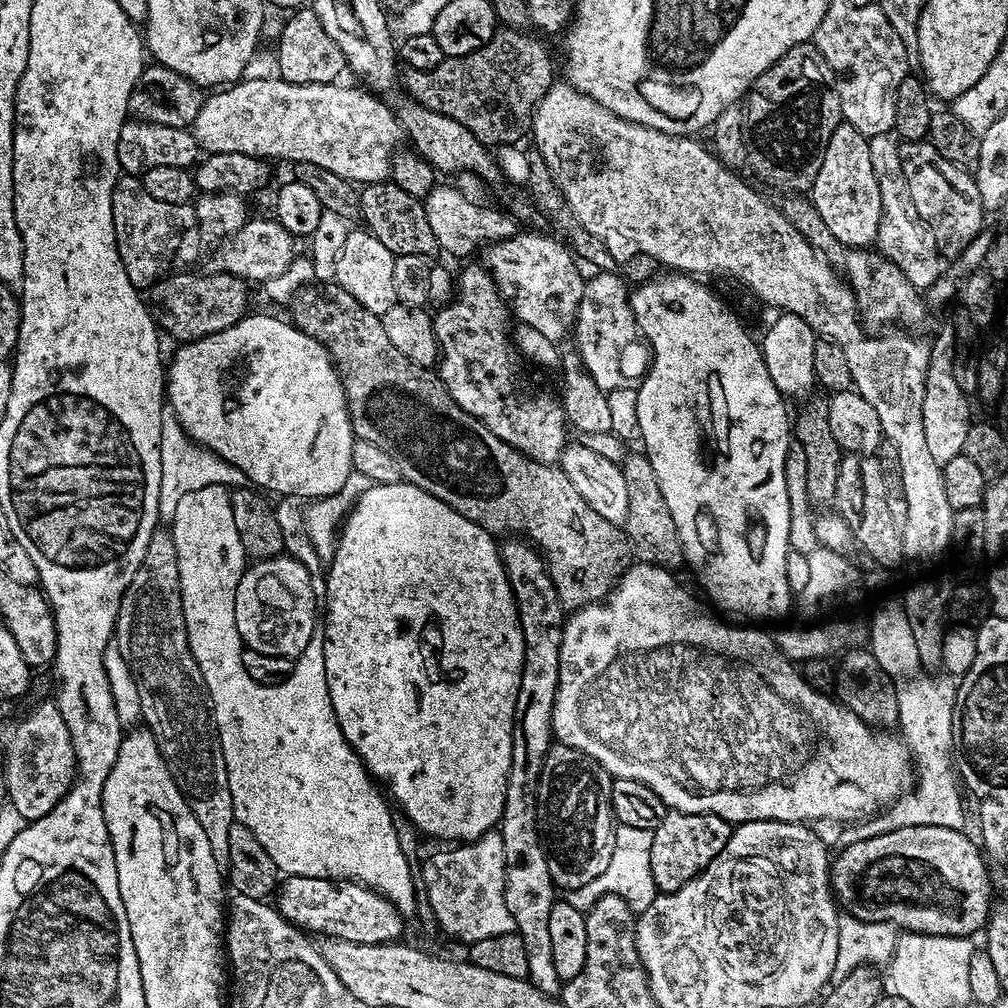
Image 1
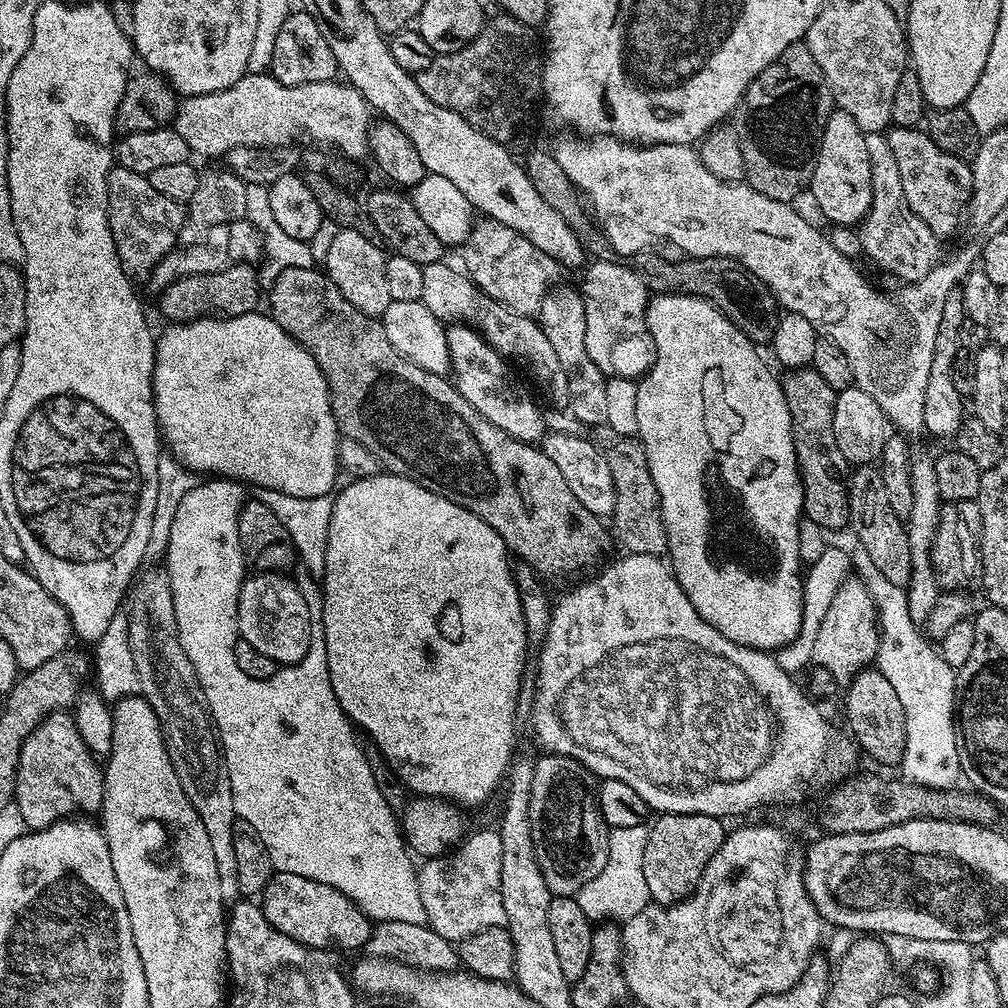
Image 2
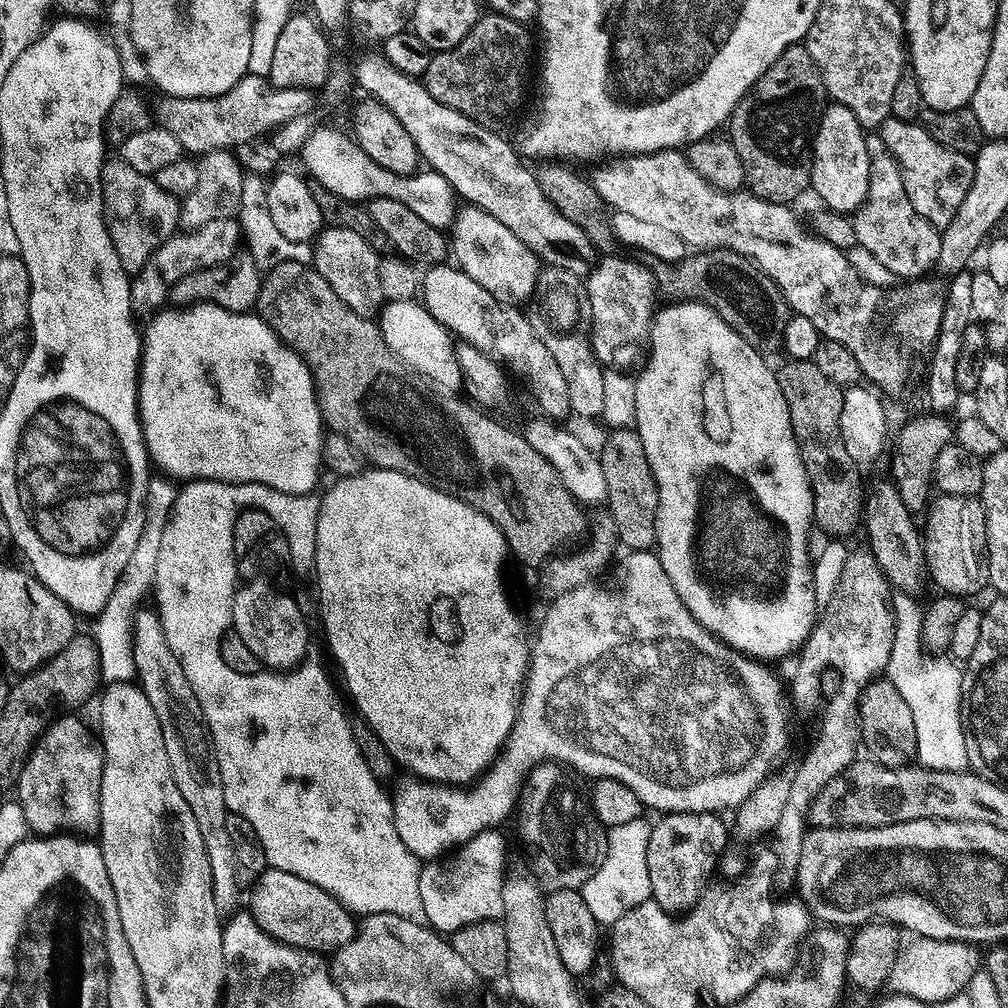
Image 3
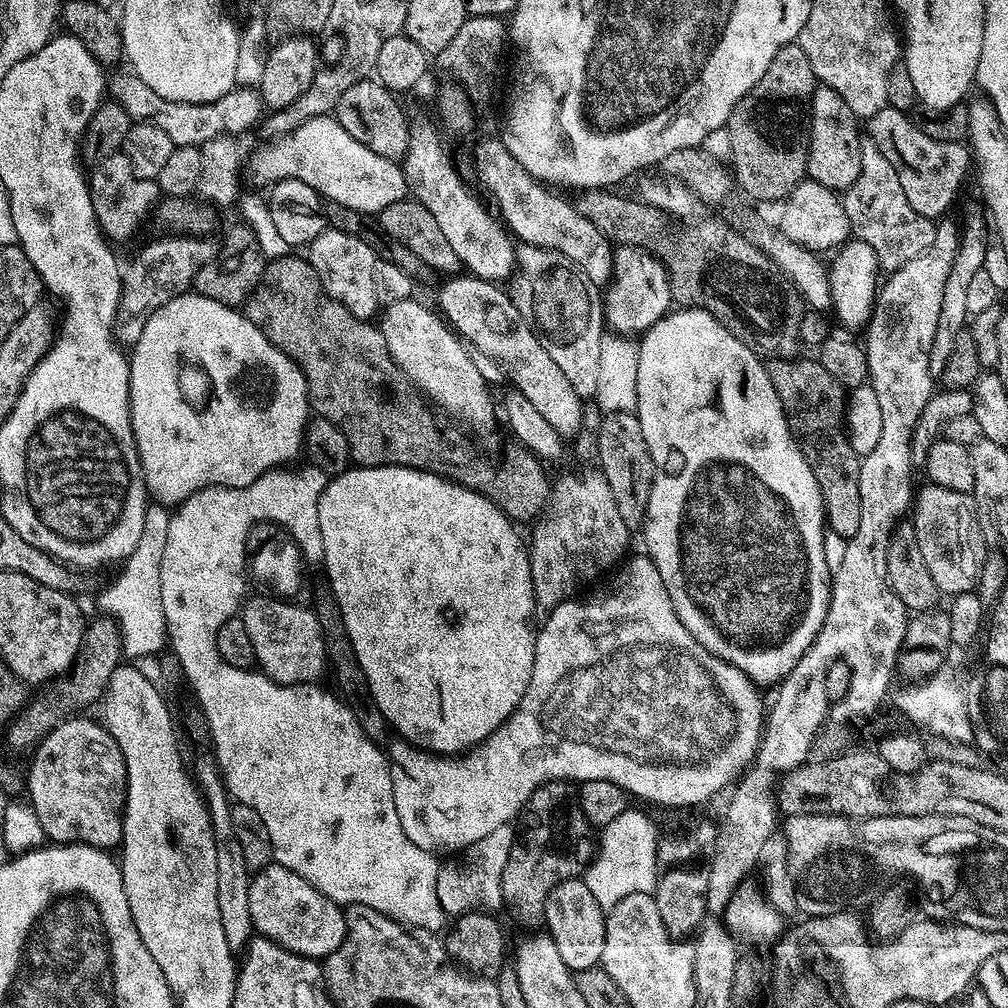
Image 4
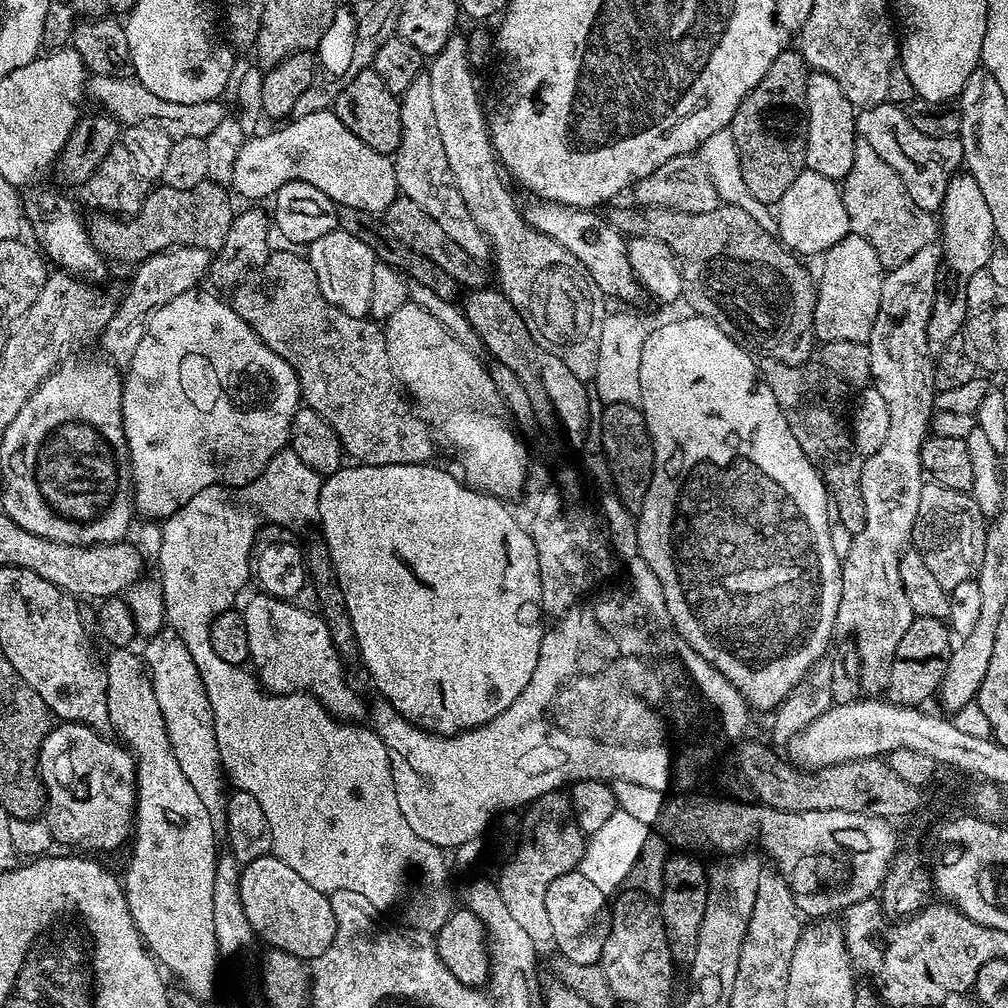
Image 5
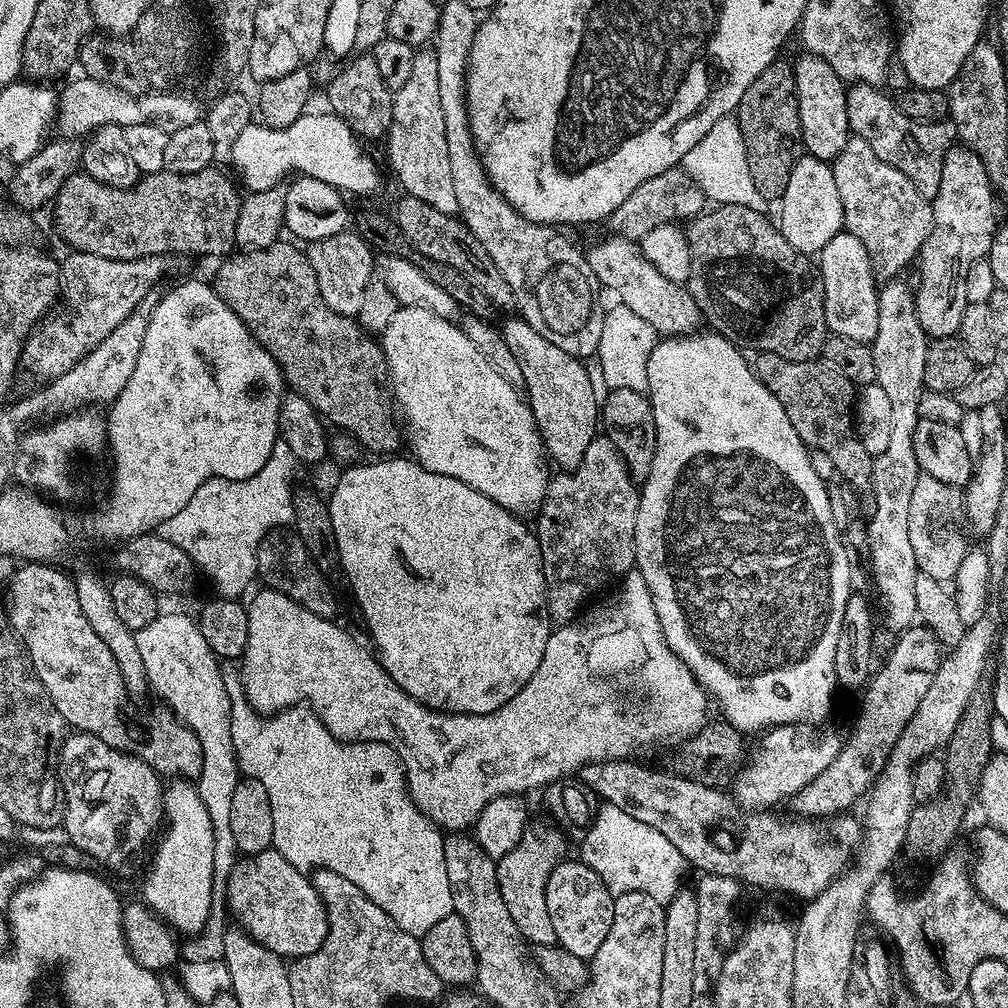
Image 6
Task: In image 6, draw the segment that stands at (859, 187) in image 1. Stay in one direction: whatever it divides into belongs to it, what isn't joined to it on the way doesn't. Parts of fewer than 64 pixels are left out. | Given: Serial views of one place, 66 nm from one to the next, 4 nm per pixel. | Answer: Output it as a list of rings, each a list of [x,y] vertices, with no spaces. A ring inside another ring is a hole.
[[[803,54],[794,60],[794,82],[796,83],[796,97],[798,98],[798,114],[800,115],[800,129],[802,130],[802,148],[805,153],[819,160],[831,162],[838,154],[842,154],[842,146],[846,146],[850,131],[847,122],[847,92],[845,80],[834,74],[834,66],[820,56]]]

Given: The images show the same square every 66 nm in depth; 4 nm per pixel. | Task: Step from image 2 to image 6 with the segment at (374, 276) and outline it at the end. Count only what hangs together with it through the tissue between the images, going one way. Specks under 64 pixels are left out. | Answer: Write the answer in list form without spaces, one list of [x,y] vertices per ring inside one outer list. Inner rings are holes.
[[[345,230],[330,238],[311,241],[306,251],[310,266],[314,266],[314,278],[318,280],[318,290],[326,306],[330,306],[330,310],[338,314],[356,318],[362,306],[363,292],[374,278],[372,249],[355,231]]]

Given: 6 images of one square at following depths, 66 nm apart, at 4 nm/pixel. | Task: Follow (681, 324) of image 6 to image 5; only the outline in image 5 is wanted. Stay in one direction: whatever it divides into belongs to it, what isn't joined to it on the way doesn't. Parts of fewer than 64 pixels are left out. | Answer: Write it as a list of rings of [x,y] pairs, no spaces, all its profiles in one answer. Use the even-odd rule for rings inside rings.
[[[535,198],[527,202],[529,204],[524,204],[522,208],[526,223],[534,226],[534,230],[554,238],[554,242],[566,246],[566,250],[570,250],[570,254],[574,254],[574,258],[578,258],[578,262],[586,266],[590,278],[598,286],[598,290],[604,292],[605,297],[636,300],[642,296],[640,282],[630,266],[628,240],[605,217],[603,220],[599,211],[570,208],[565,204],[551,204],[549,200]]]

